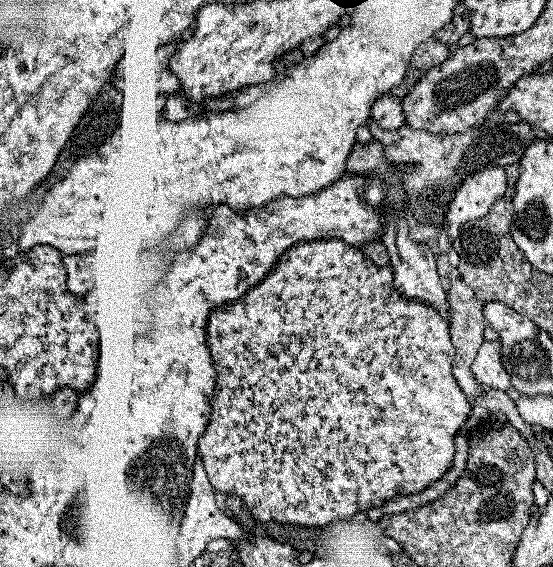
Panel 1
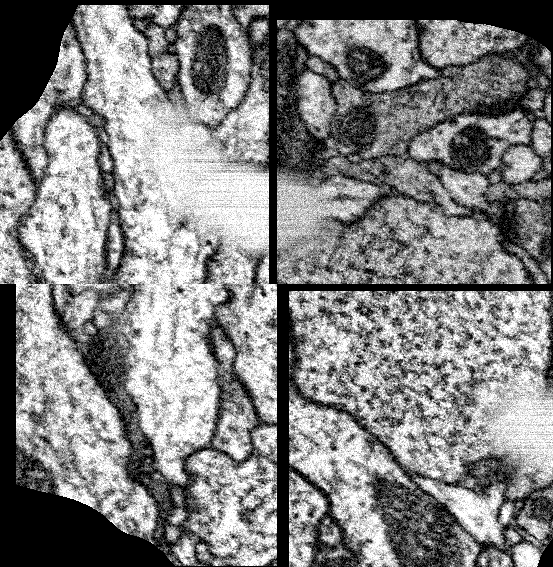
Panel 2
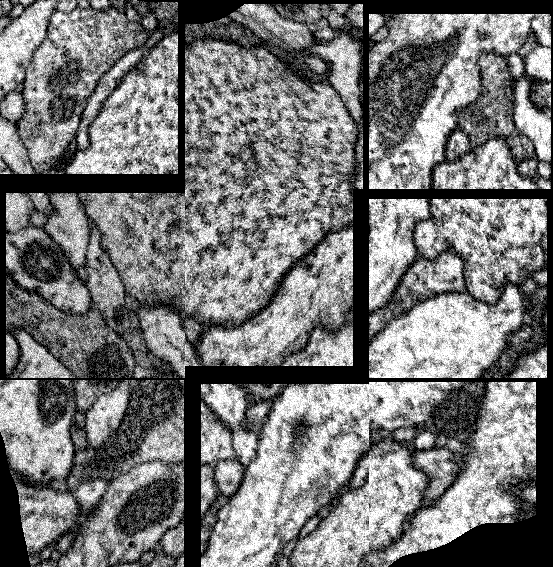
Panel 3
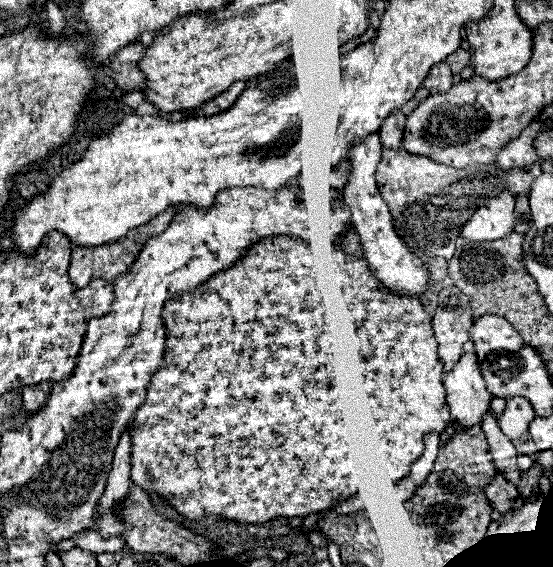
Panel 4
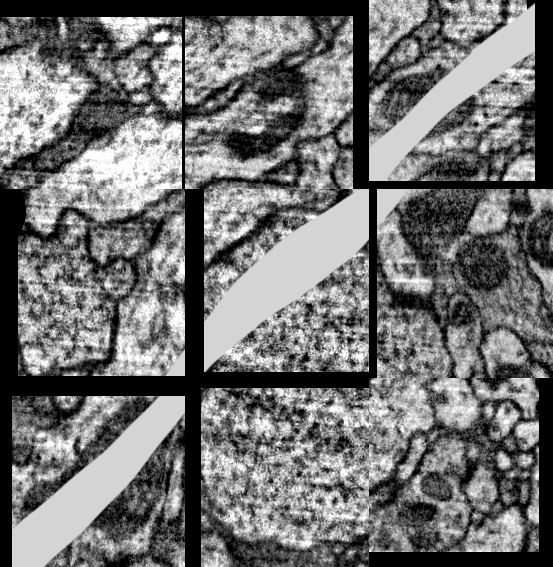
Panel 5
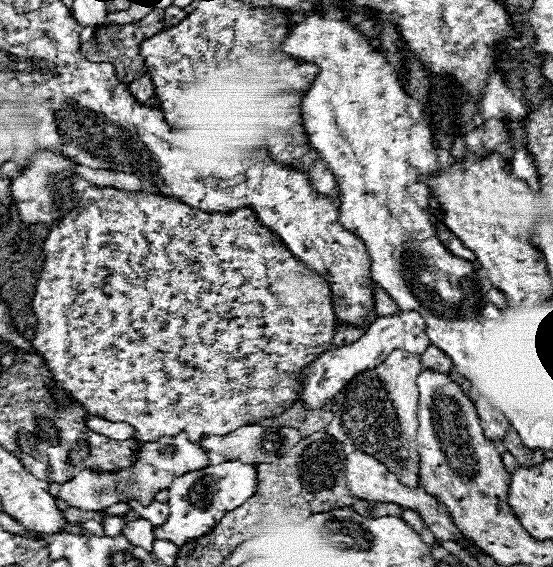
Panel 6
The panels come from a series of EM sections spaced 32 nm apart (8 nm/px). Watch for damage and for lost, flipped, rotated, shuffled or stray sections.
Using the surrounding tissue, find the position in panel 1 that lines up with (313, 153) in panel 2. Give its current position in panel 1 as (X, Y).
(439, 219)

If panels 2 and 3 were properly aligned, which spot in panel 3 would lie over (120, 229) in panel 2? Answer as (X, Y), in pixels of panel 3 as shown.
(355, 470)

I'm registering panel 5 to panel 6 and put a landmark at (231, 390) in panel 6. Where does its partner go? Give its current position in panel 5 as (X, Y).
(408, 355)

